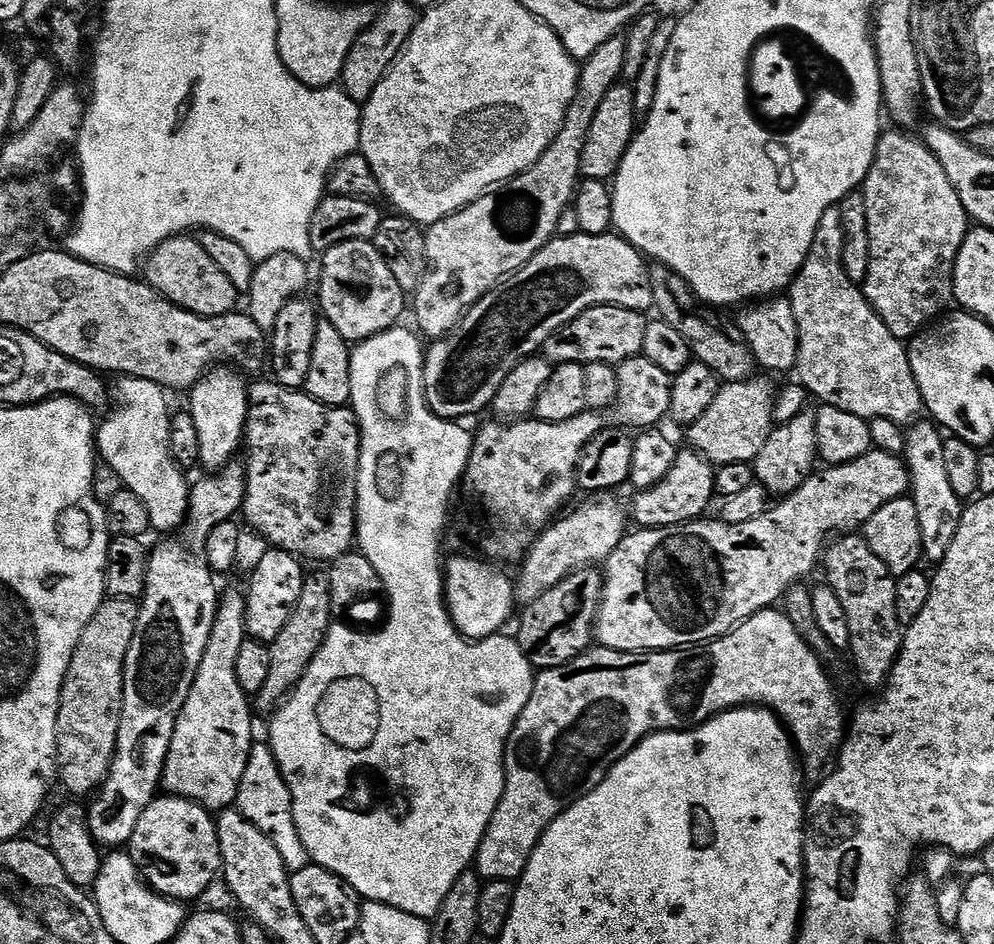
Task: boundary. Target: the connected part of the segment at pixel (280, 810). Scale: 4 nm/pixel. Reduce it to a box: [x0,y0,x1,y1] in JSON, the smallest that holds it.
[235,743,309,873]

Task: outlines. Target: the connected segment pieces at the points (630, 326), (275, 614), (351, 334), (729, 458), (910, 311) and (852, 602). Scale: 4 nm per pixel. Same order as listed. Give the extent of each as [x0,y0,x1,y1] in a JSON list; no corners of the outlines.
[[542,304,648,366],[246,547,306,645],[318,240,406,342],[687,374,777,466],[862,130,970,342],[822,534,905,689]]

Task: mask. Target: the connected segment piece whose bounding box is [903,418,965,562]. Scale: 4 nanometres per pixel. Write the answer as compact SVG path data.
M921 419L907 429L903 455L908 466L910 498L914 502L914 510L918 510L918 526L922 526L923 559L932 562L946 558L946 550L950 550L950 545L954 543L954 534L958 534L965 510L962 497L954 494L950 477L946 474L942 450L944 441L941 429L931 419Z

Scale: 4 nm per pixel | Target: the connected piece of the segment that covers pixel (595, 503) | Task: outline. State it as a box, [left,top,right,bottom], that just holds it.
[514,491,630,605]

